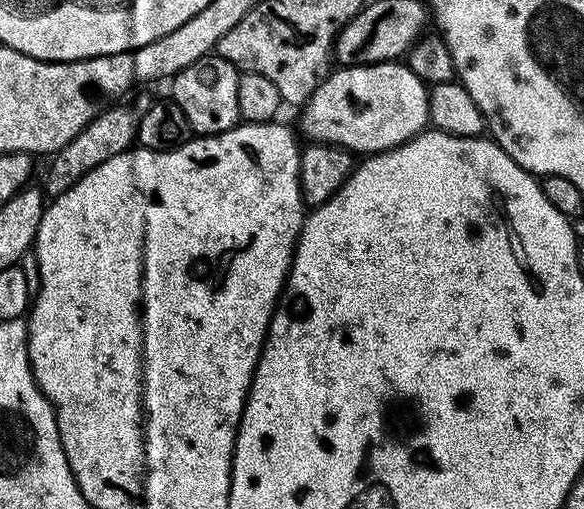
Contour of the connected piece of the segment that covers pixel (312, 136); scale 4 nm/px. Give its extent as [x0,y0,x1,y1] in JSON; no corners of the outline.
[301,63,427,154]

